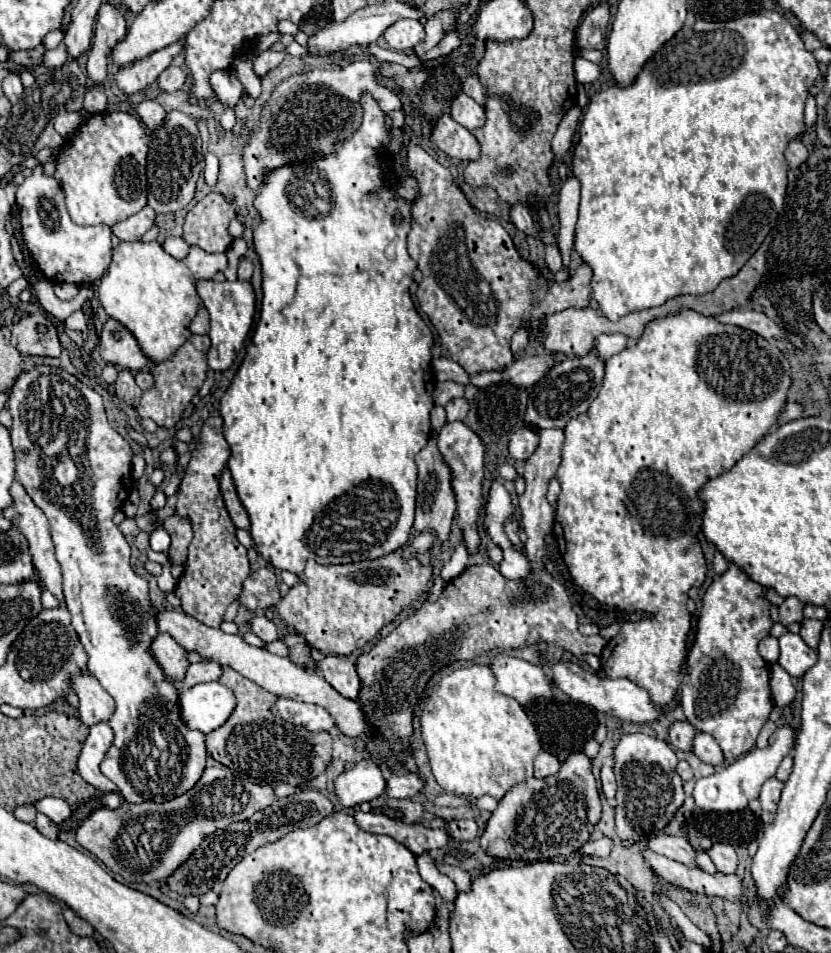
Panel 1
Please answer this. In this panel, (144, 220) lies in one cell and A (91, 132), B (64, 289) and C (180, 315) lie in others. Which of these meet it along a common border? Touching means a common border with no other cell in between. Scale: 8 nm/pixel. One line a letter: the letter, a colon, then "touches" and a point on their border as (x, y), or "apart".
A: touches (129, 216)
B: apart
C: touches (130, 240)

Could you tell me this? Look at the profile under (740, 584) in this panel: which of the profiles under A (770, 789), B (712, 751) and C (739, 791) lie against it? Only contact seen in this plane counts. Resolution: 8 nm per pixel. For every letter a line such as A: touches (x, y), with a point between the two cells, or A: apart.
A: apart
B: touches (715, 742)
C: touches (741, 755)

